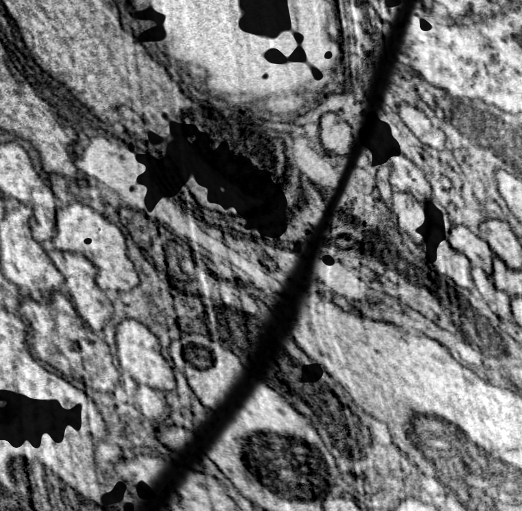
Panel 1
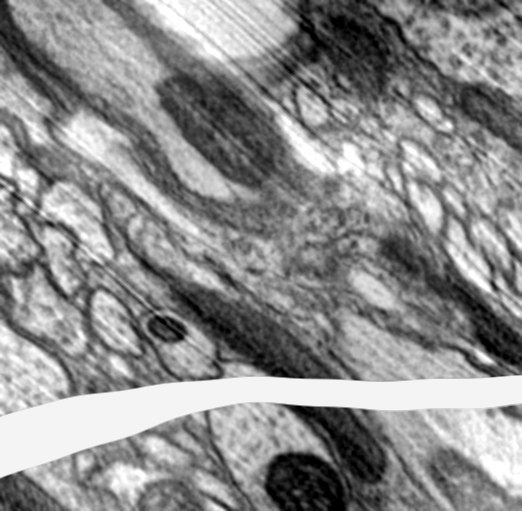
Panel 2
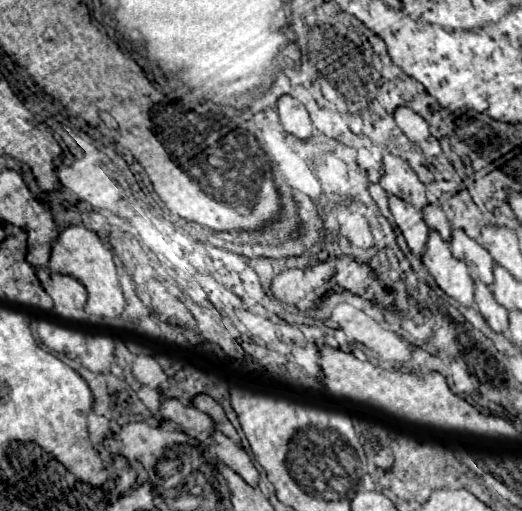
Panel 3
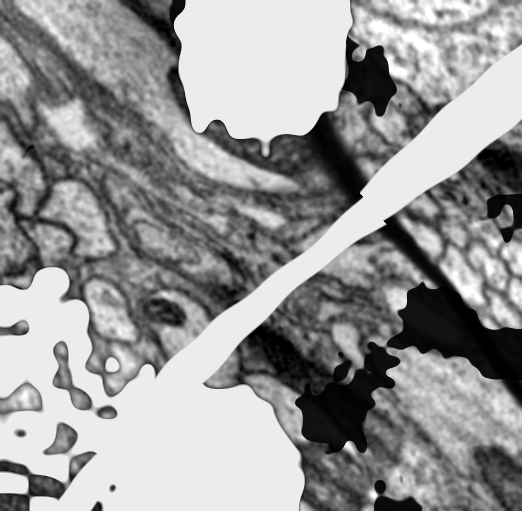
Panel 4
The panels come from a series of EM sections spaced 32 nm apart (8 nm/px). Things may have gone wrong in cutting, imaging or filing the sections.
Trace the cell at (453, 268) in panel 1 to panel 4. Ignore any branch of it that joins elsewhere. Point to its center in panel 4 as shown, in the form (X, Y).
(470, 284)

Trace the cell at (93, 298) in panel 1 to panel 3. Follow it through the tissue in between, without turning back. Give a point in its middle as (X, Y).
(70, 296)

